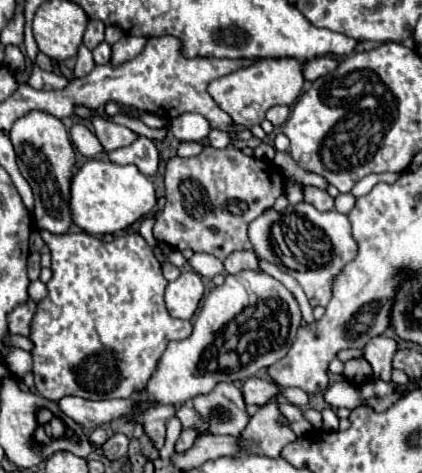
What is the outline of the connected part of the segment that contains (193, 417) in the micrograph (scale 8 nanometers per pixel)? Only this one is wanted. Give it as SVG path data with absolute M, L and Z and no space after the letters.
M185 402L185 404L177 406L175 416L183 422L183 428L195 426L195 428L199 428L199 432L201 432L201 434L205 434L205 428L207 428L207 426L199 420L199 414L195 412L195 408L193 408L193 404L191 404L191 402Z

